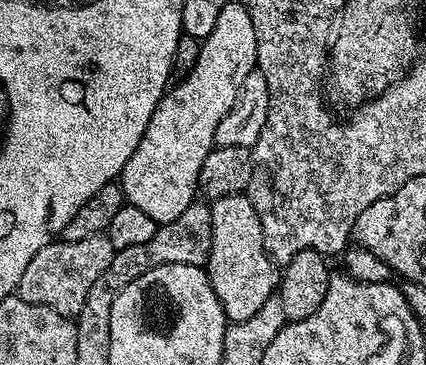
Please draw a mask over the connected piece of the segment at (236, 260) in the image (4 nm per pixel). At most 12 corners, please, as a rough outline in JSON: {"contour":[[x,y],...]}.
{"contour":[[247,195],[211,201],[208,284],[228,308],[274,271]]}

